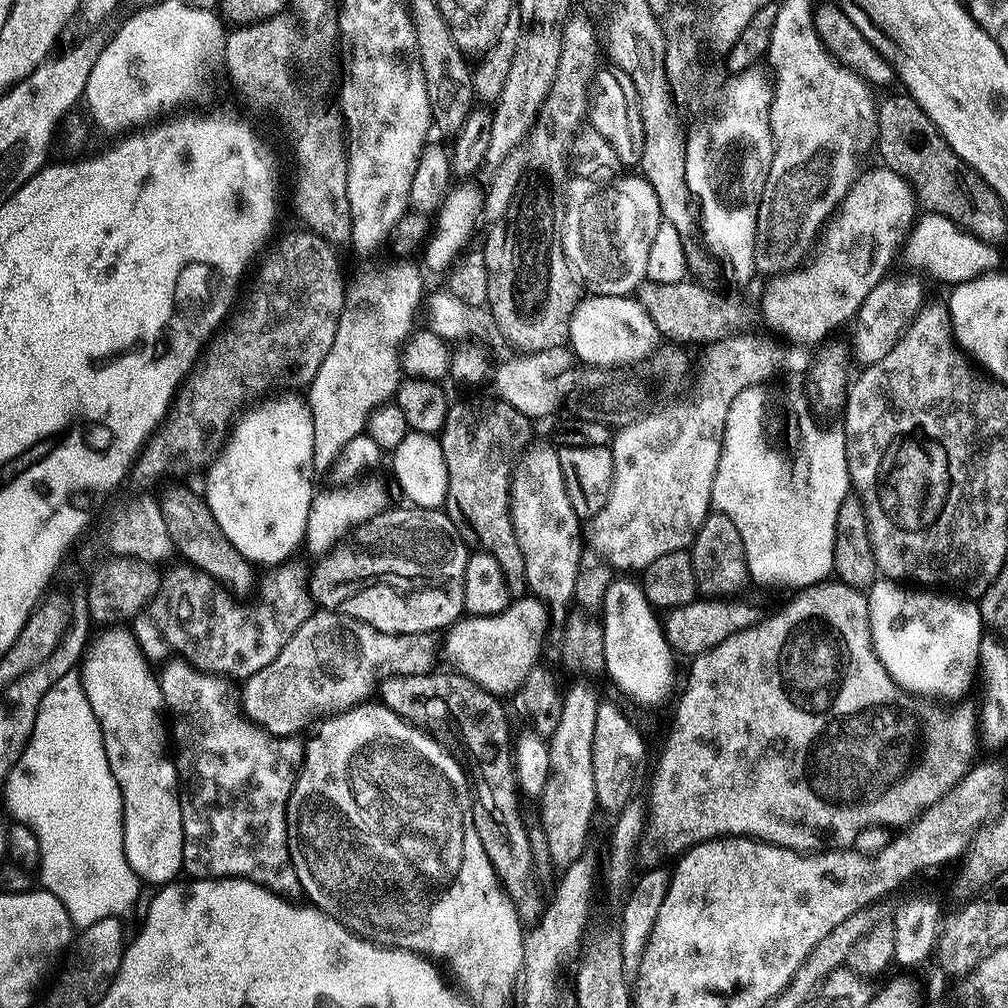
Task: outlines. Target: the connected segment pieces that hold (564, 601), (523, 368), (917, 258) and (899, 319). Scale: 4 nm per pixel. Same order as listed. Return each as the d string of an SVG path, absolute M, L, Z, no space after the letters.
M555 447L540 450L529 449L523 460L517 463L512 472L511 484L511 520L514 526L515 538L518 539L518 548L522 551L522 558L526 567L528 592L541 601L549 613L563 615L573 601L574 582L577 581L578 562L584 551L580 545L580 518L570 504L566 494L565 479L562 478L562 468L559 453Z
M567 345L549 347L534 352L525 352L516 354L516 357L504 361L494 374L493 392L499 399L514 406L516 410L531 420L538 420L544 416L550 415L561 403L565 401L565 390L560 387L561 377L566 375L575 367L575 353Z
M929 212L921 215L912 225L902 249L912 264L918 264L936 279L948 286L966 283L984 273L995 273L1000 264L999 247L995 243L980 240L971 232L965 231L942 214Z
M889 274L866 294L866 302L862 302L860 311L855 317L856 324L856 356L861 360L861 365L867 366L886 358L890 350L894 350L896 343L904 335L912 319L924 307L924 284L916 276L895 276Z

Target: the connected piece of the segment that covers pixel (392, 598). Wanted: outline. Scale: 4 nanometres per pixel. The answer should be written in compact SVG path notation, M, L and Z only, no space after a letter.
M402 574L400 580L366 580L350 592L350 602L342 606L342 613L390 635L433 634L432 632L436 631L439 633L441 630L450 628L461 616L465 615L463 595L455 596L452 602L446 602L446 604L432 604L432 588L428 588L426 592L420 591L415 596L416 613L408 612L404 616L404 607L407 606L409 600L408 586L414 586L414 582L408 582L406 574Z

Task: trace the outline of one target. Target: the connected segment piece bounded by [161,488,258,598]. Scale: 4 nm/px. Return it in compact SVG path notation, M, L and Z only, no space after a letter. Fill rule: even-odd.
M176 488L163 498L161 508L168 534L179 555L184 555L194 567L201 568L218 583L225 584L233 592L229 592L233 597L251 597L248 595L251 594L252 587L258 584L257 569L249 564L244 556L238 554L238 550L234 550L234 546L222 534L203 495L196 493L195 496L188 488Z

